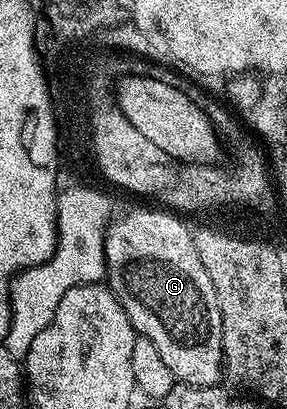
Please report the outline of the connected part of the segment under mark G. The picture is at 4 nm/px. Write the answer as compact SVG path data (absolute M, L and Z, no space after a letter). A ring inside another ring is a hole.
M150 208L136 209L125 217L115 218L106 237L106 284L122 303L137 334L148 337L150 343L158 347L166 367L170 367L177 381L198 387L221 384L225 376L222 311L218 307L218 295L214 295L214 283L210 283L210 275L206 275L206 267L202 267L202 259L198 259L193 230L188 230L175 212Z

